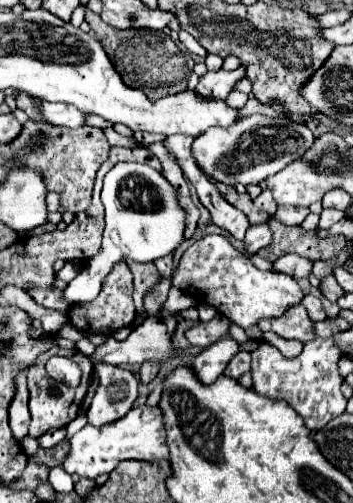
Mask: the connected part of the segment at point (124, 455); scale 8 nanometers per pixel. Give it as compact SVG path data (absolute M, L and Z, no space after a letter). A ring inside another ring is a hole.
M135 407L125 417L107 423L103 427L85 425L71 437L71 451L69 457L63 461L67 473L75 473L79 477L95 479L101 473L109 473L115 465L123 459L139 459L139 461L155 461L167 459L167 445L165 445L165 427L163 415L159 407Z

